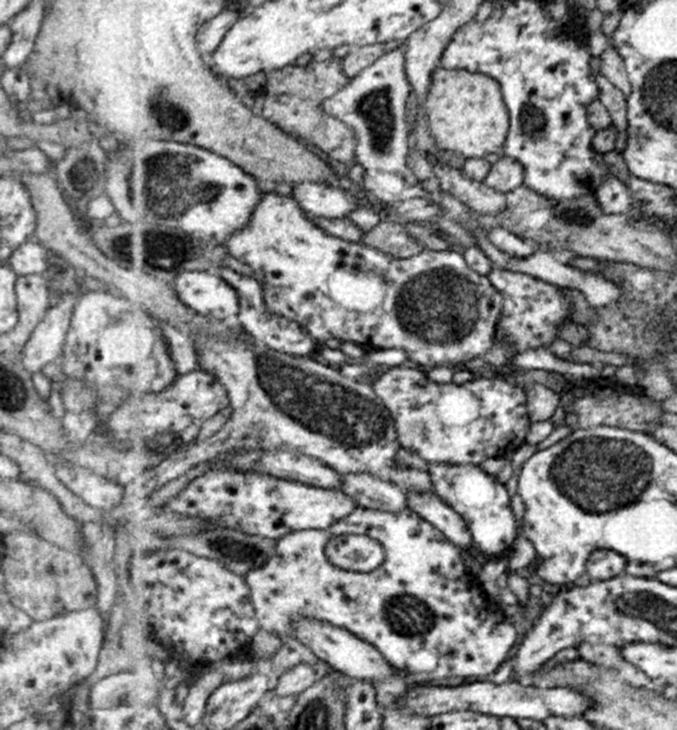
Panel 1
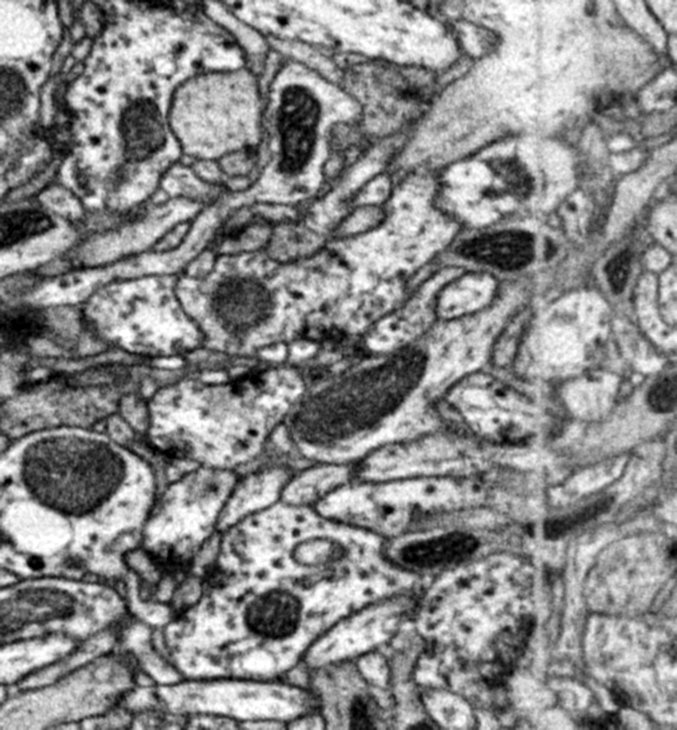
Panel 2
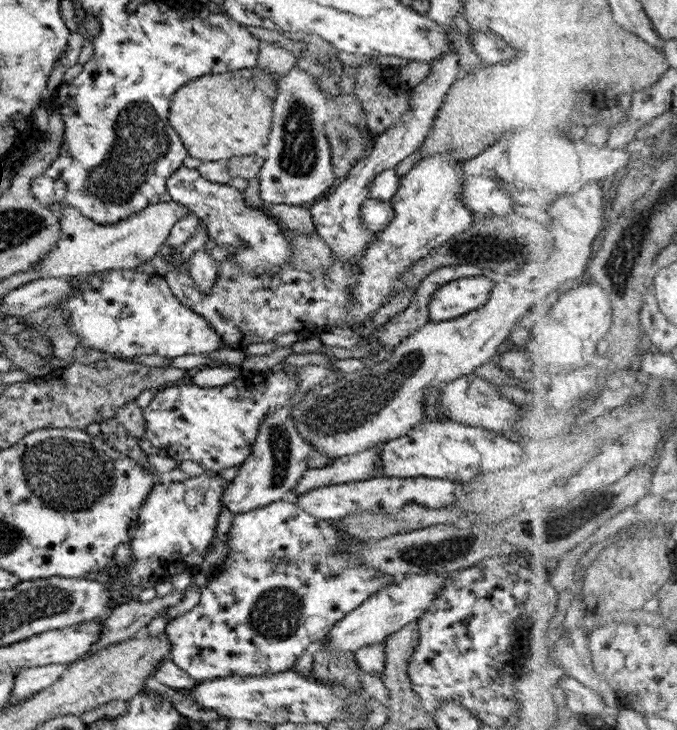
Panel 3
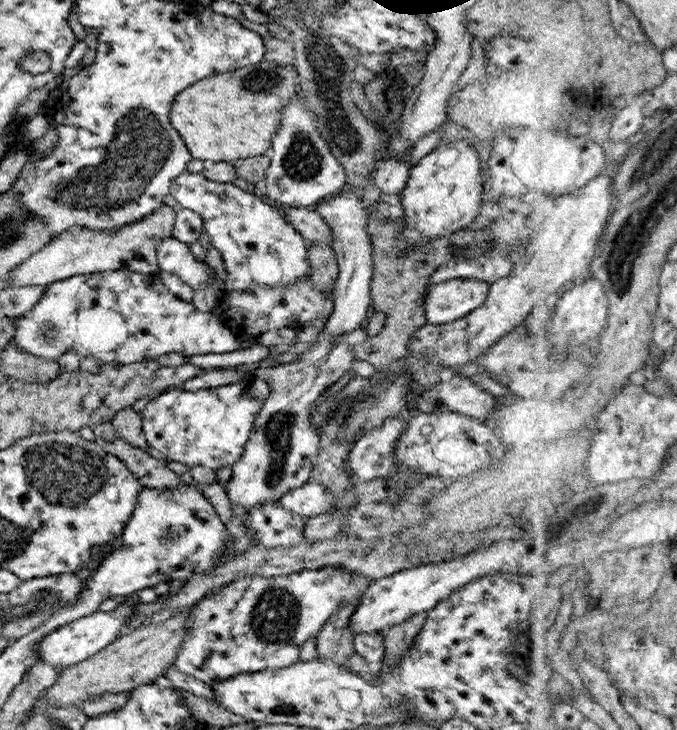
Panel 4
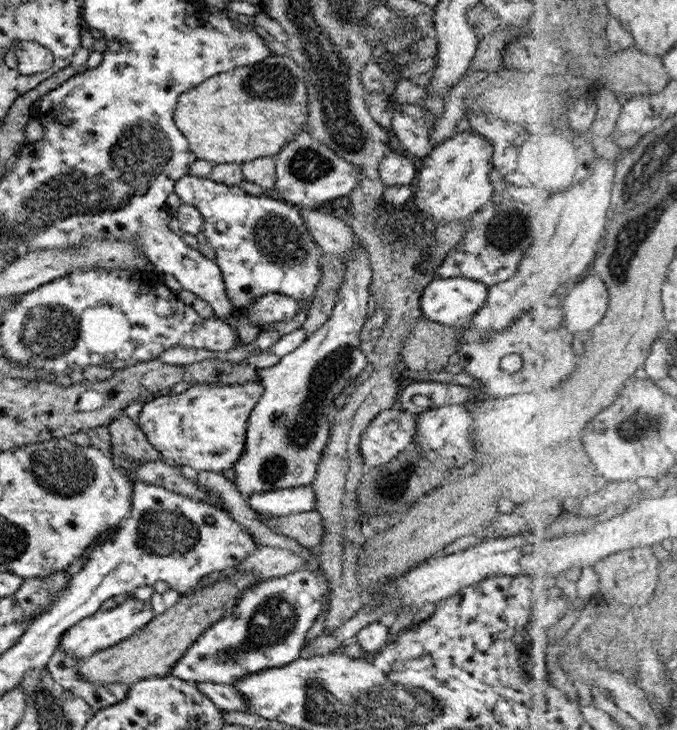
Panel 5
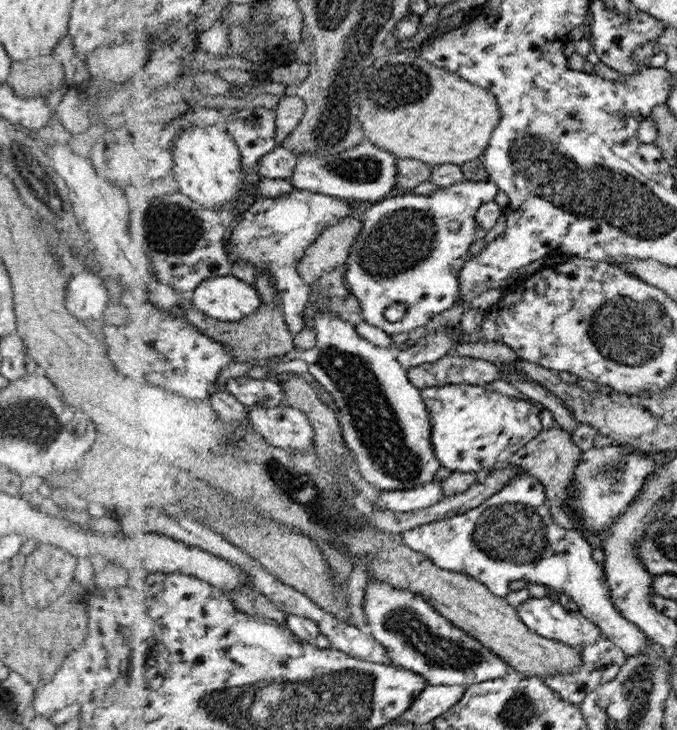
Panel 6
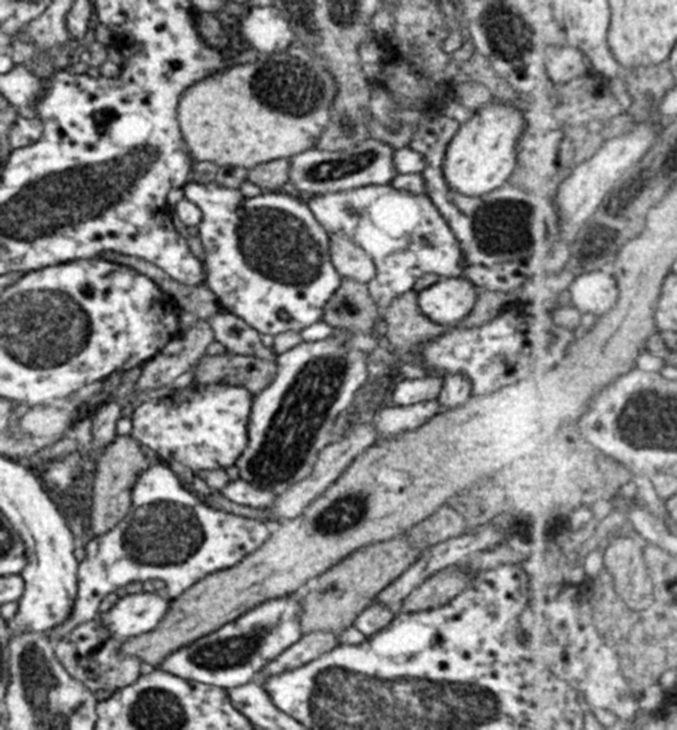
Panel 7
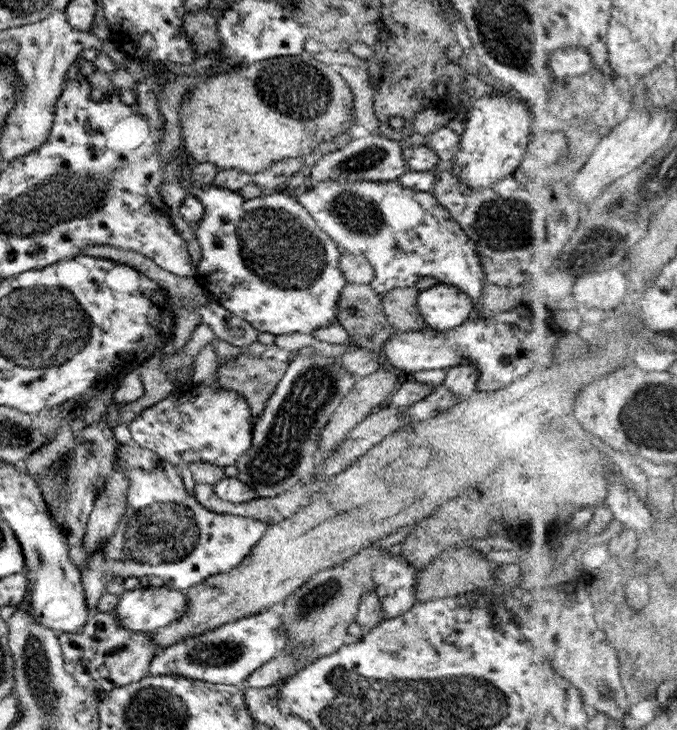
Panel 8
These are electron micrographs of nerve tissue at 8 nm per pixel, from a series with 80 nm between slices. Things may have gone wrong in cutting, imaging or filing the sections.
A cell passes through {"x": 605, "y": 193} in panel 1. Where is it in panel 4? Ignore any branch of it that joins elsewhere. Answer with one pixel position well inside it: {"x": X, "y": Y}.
{"x": 132, "y": 248}

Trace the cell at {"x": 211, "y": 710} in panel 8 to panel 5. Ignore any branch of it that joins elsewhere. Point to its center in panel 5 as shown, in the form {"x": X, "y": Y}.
{"x": 164, "y": 722}

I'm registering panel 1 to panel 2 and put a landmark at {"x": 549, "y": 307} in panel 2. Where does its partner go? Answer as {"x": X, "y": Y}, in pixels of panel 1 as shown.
{"x": 127, "y": 307}

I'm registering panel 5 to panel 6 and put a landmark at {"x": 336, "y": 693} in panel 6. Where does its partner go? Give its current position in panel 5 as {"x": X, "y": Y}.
{"x": 340, "y": 693}

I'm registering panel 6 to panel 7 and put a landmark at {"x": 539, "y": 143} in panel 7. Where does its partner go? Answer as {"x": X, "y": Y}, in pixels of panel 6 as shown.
{"x": 137, "y": 143}

